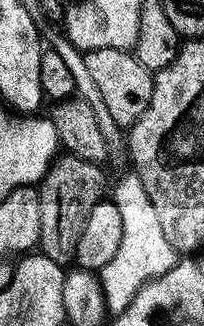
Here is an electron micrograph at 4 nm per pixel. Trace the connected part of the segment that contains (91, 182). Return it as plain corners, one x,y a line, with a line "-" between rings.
68,153
58,154
39,184
39,229
41,230
40,254
62,265
72,264
75,249
79,245
79,233
87,225
87,217
97,203
102,202
105,191
105,175
102,164
92,163

